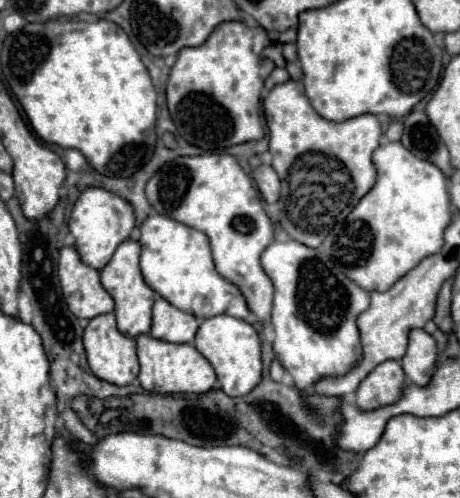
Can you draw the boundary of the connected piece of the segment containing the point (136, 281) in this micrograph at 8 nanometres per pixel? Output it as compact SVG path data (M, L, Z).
M125 240L115 250L109 264L101 270L101 284L115 300L115 316L117 316L117 328L131 338L137 338L139 334L147 334L151 328L151 308L155 302L153 288L147 286L143 280L143 274L139 270L139 254L141 244L135 240Z

